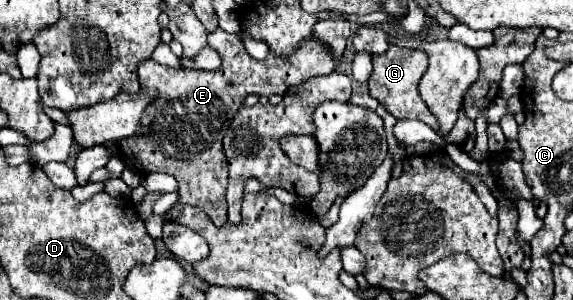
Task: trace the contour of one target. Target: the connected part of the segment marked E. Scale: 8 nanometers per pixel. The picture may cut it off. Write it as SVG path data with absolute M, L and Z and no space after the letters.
M216 29L208 33L208 45L214 47L222 57L222 67L218 71L196 71L196 69L170 69L152 59L146 59L138 67L138 79L142 85L154 85L160 95L156 103L148 105L142 115L146 127L140 139L122 139L122 157L132 165L140 167L142 173L172 173L178 179L178 193L182 203L192 203L202 209L214 225L224 225L228 221L226 213L226 183L228 183L228 163L222 151L222 137L232 121L232 115L244 103L248 93L258 95L284 95L288 87L300 85L304 79L314 75L332 73L336 63L328 51L316 43L316 39L306 39L290 61L276 59L272 53L266 61L252 59L238 35Z

